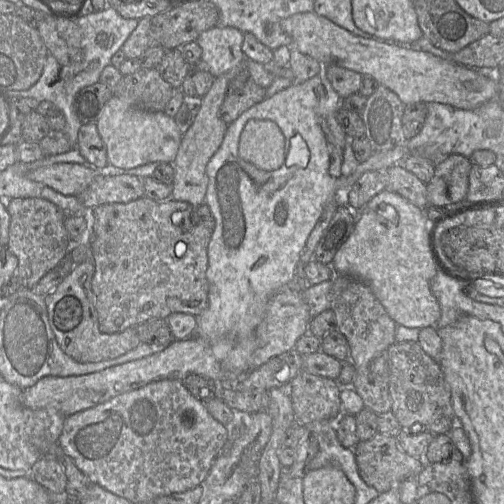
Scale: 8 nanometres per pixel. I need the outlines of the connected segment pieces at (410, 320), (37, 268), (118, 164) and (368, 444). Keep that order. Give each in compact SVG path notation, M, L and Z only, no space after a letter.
M384 189L362 210L354 211L358 212L354 229L330 264L334 275L348 276L368 285L396 324L419 330L436 327L441 309L430 282L437 269L428 245L429 222L424 210Z
M42 198L6 200L10 215L8 248L18 259L16 276L22 288L32 289L69 252L72 244L64 225L65 213Z
M113 95L97 121L98 132L106 145L108 167L131 169L147 163L173 163L183 135L174 118L164 112L143 110Z
M379 432L371 439L360 441L353 450L360 477L379 493L390 490L406 479L416 478L426 464L424 458L418 459L402 451L395 436L388 436Z

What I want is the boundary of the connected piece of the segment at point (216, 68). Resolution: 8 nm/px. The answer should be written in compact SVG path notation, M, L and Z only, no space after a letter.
M215 26L199 35L196 42L202 49L201 60L214 77L244 65L242 44L244 33L234 27Z

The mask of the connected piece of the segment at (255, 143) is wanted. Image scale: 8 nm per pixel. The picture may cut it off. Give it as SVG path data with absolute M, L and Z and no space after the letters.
M249 120L240 136L238 155L260 170L274 171L284 161L285 138L271 120Z

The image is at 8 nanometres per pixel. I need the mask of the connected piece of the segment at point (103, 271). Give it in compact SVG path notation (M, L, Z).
M145 196L128 203L109 203L89 210L90 258L95 272L91 289L99 329L116 333L151 319L166 319L172 313L199 316L208 306L208 244L215 222L209 207L167 199L155 201Z

